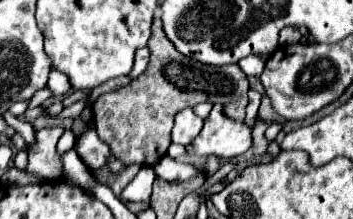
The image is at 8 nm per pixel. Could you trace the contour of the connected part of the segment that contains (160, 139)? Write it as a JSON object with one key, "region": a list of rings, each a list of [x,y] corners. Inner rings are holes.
{"region":[[[154,17],[152,35],[148,39],[150,61],[148,69],[130,81],[130,85],[104,93],[92,105],[94,125],[98,119],[98,135],[106,139],[114,155],[122,159],[126,165],[154,165],[156,159],[166,155],[170,143],[170,129],[174,115],[184,107],[194,107],[198,103],[220,103],[224,107],[224,115],[234,121],[244,121],[244,111],[248,105],[248,79],[244,71],[236,65],[200,65],[176,51],[176,47],[168,41],[162,31],[162,19]]]}

